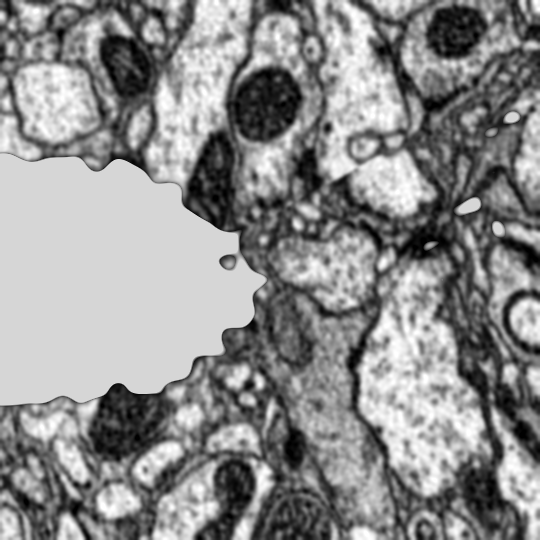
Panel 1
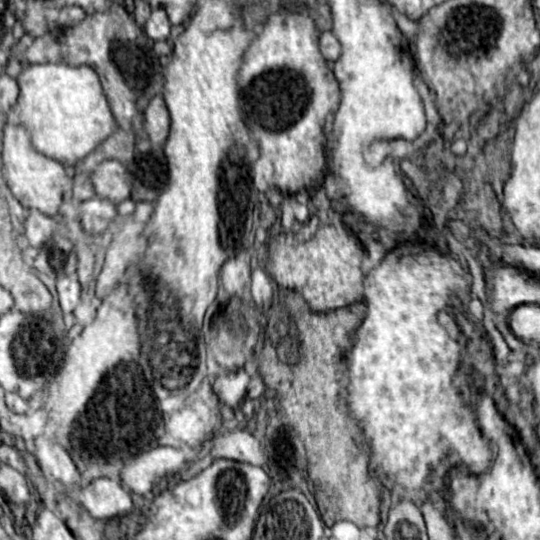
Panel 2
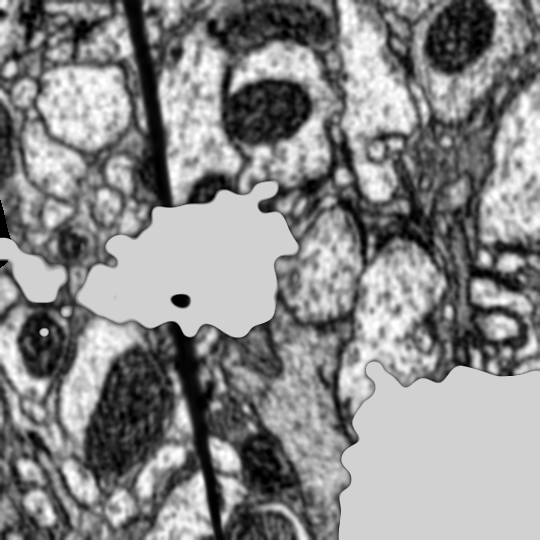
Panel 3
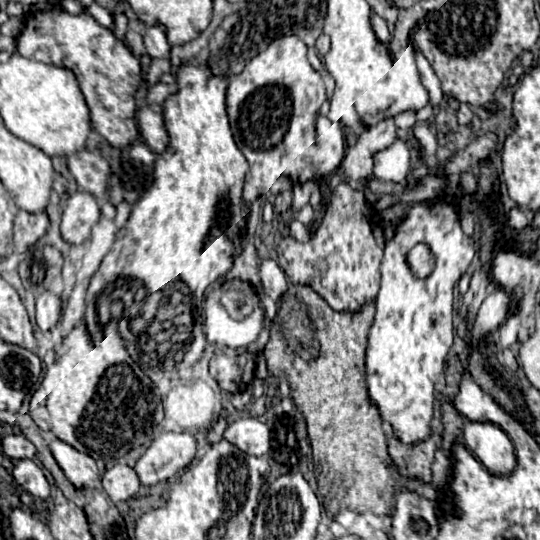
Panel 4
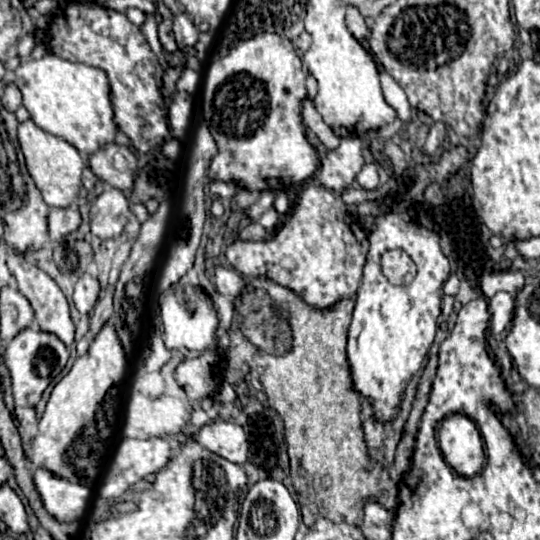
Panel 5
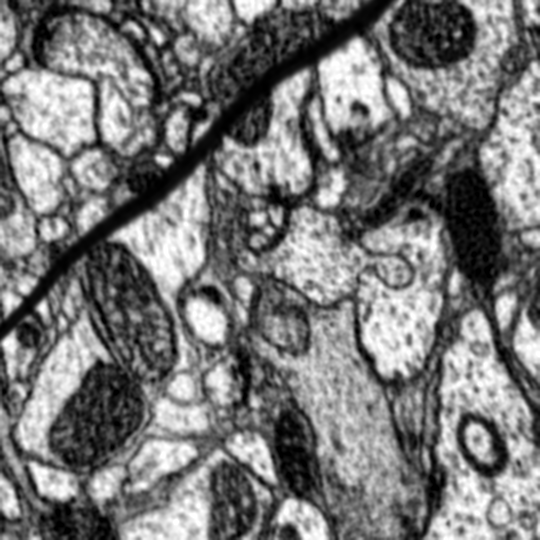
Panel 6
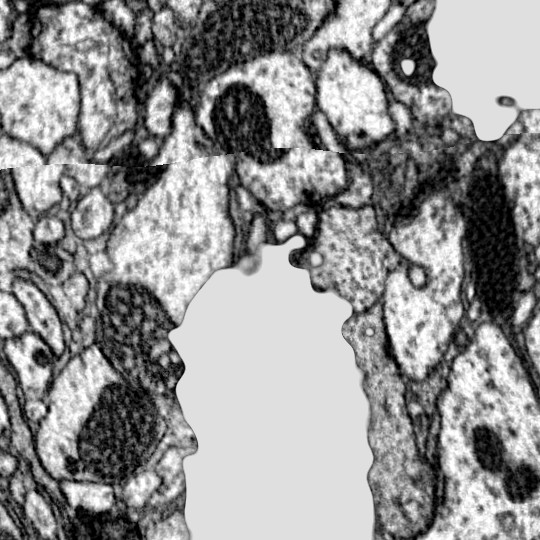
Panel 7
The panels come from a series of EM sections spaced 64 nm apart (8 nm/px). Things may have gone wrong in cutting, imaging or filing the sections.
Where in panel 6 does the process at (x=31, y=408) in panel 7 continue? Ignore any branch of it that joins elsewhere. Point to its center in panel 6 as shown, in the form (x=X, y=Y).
(x=17, y=392)

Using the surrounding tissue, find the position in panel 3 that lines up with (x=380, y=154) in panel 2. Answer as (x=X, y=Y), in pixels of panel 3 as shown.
(x=383, y=146)

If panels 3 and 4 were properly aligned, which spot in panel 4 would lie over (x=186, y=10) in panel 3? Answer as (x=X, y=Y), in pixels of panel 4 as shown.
(x=194, y=26)

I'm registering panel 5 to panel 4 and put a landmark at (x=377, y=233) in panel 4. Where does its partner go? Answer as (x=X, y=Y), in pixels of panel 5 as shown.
(x=357, y=240)

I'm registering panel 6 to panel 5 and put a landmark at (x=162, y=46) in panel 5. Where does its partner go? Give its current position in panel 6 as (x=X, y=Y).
(x=161, y=64)

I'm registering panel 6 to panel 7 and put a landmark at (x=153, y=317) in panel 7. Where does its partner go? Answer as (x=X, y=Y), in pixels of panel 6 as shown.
(x=139, y=294)

